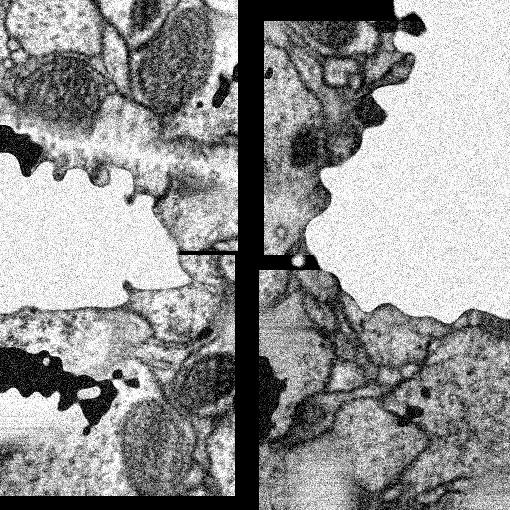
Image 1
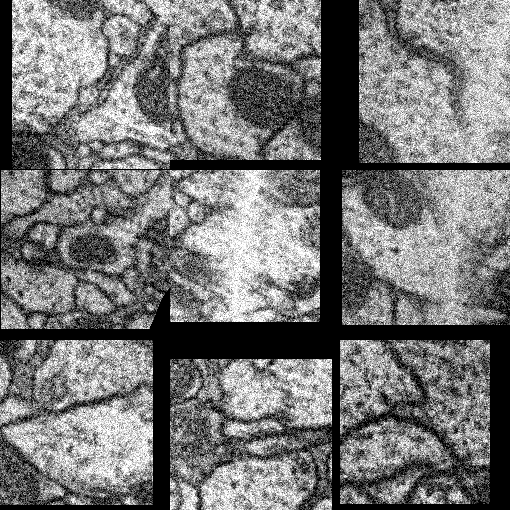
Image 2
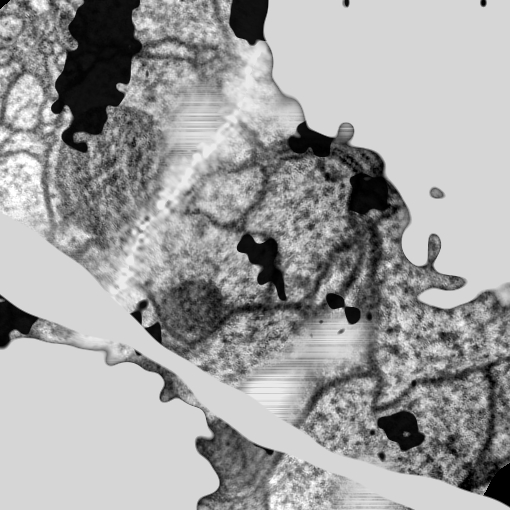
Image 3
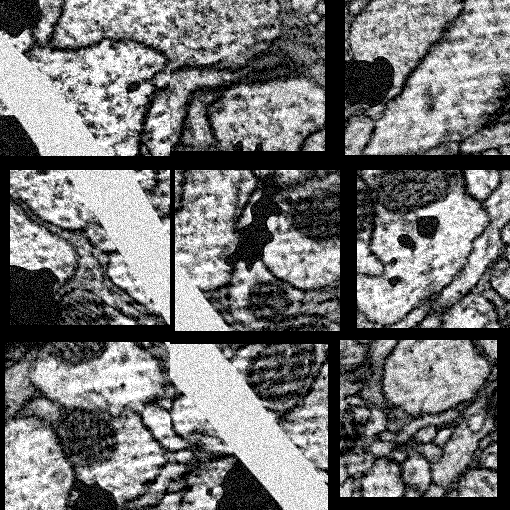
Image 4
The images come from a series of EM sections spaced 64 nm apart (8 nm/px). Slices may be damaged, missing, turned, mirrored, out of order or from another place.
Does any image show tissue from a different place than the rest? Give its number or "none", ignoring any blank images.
none

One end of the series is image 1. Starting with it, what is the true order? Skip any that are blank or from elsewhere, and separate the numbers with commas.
1, 3, 2, 4

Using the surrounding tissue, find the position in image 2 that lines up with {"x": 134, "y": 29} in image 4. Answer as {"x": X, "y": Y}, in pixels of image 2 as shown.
{"x": 416, "y": 357}

